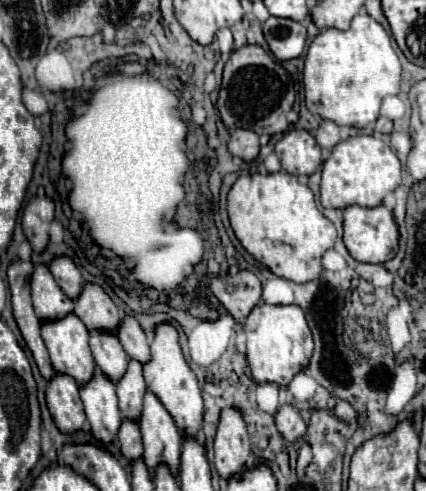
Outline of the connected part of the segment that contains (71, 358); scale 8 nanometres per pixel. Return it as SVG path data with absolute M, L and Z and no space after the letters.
M67 314L59 320L41 322L41 336L49 350L55 372L75 376L79 384L95 372L95 360L89 350L89 332L79 316Z

